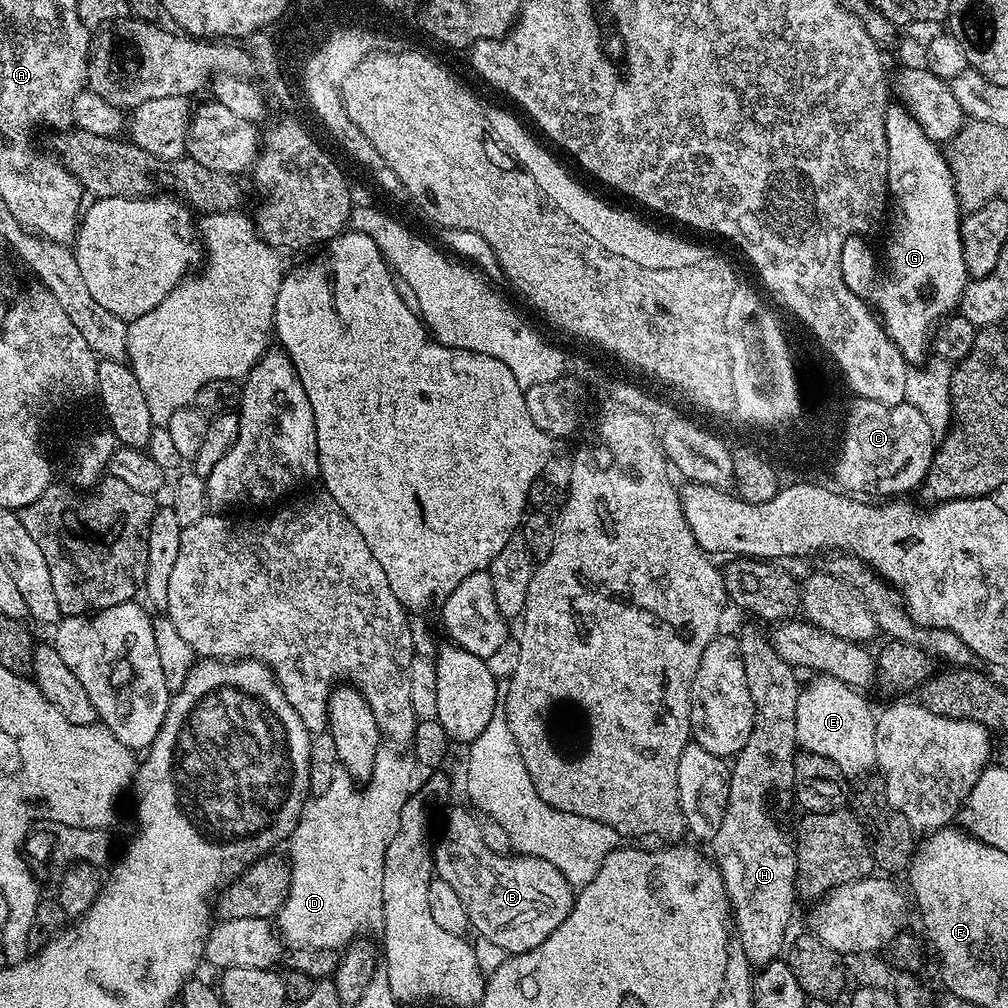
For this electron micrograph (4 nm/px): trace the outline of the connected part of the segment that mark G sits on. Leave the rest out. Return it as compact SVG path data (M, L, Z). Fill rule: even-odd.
M889 103L886 110L886 146L888 147L888 194L890 220L892 216L892 241L888 244L888 273L879 280L876 277L876 256L868 249L867 239L859 235L842 242L842 278L846 286L866 302L874 303L880 323L886 334L898 346L905 360L920 362L929 355L930 337L937 324L957 311L964 287L970 282L966 262L962 258L960 222L962 209L944 153L926 134L918 122L899 103Z

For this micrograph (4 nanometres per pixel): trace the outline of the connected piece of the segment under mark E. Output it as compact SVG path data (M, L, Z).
M820 676L813 684L805 683L800 689L796 707L796 742L803 751L822 754L835 762L876 763L876 716L872 708L863 700L861 693L848 684L838 682L832 676Z

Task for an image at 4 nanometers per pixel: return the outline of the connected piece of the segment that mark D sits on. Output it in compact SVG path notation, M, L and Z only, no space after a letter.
M381 746L378 754L374 758L374 770L372 776L366 782L366 786L359 792L357 781L353 780L347 772L337 771L332 783L327 787L327 791L317 796L312 796L304 805L304 810L300 814L300 821L296 823L296 828L292 831L291 836L286 841L287 859L290 861L292 869L292 881L290 882L290 890L288 897L284 899L284 906L278 913L278 932L282 937L285 945L292 948L334 948L343 950L357 939L361 934L372 934L368 932L379 933L384 926L384 915L382 914L382 870L384 869L384 859L386 858L386 850L390 846L390 842L394 842L394 838L400 829L400 805L402 803L402 795L400 796L400 756L396 752L397 749L392 746Z

